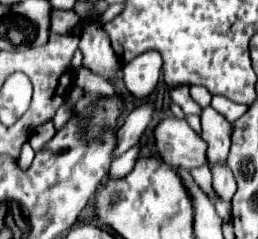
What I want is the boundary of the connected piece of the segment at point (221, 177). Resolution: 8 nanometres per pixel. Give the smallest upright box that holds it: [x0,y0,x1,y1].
[211,161,237,201]

